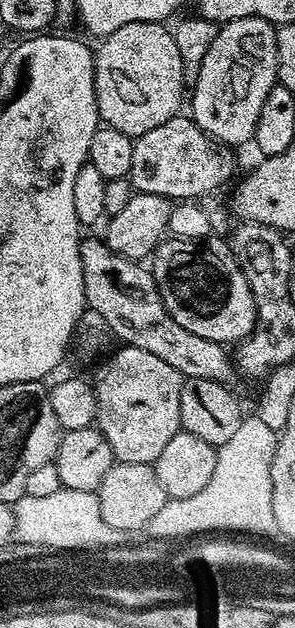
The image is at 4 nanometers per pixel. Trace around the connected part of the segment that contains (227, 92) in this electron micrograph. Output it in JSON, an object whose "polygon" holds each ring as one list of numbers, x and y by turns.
{"polygon":[[243,17,239,21,224,24,218,30,207,57,203,57,199,73,191,85,193,111,191,118,210,139,230,149,237,149,240,143,249,143,259,125,259,113,267,101,267,93,277,83,277,27,259,17]]}

